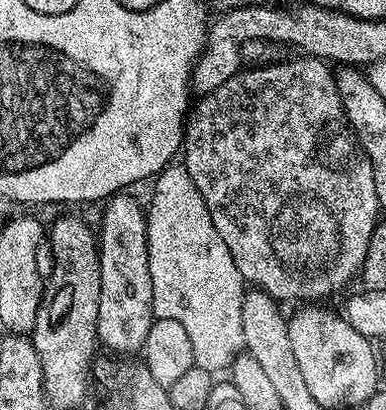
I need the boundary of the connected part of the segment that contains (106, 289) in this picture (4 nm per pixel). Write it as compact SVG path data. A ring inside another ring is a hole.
M123 192L114 195L101 207L102 227L97 227L98 255L100 256L100 316L98 317L98 341L107 351L118 356L134 356L141 351L143 344L148 340L148 328L154 323L154 309L152 308L152 272L148 272L148 232L146 231L147 211L134 198L129 198L129 193Z

